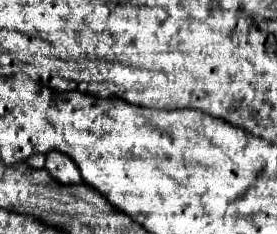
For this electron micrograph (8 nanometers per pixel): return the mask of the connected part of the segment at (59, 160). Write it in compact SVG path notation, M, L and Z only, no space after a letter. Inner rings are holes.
M49 151L49 153L47 153L45 169L53 175L53 179L57 179L57 181L63 183L63 185L79 185L79 183L83 183L77 165L75 165L73 159L69 159L65 153Z

